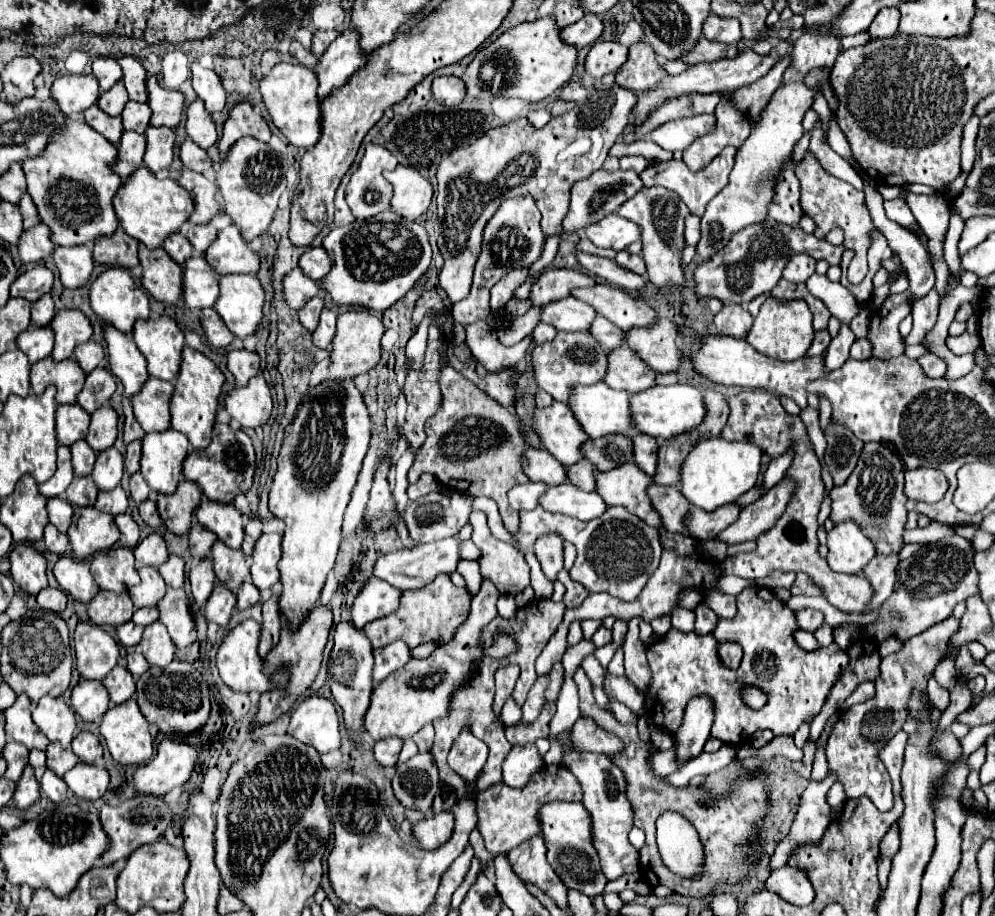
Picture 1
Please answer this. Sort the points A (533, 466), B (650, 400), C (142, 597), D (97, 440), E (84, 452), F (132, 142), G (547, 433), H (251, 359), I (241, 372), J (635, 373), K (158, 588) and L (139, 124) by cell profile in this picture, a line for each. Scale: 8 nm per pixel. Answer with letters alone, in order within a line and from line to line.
A
B
C K
D
E
F
G
H I
J
L

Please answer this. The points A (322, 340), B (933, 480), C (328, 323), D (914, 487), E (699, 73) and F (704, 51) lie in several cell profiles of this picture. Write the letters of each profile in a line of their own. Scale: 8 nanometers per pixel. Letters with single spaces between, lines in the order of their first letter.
A C
B D
E
F

